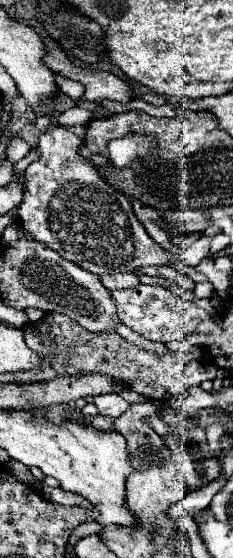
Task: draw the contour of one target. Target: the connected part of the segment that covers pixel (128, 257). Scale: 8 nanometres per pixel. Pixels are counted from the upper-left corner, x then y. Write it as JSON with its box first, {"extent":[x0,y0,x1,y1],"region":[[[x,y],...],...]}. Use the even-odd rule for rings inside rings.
{"extent":[18,127,174,275],"region":[[[50,127],[40,133],[36,147],[40,159],[26,169],[26,193],[18,207],[24,231],[94,275],[132,273],[148,265],[168,265],[174,253],[162,249],[146,233],[128,197],[80,155],[80,147],[82,141],[64,127]]]}

